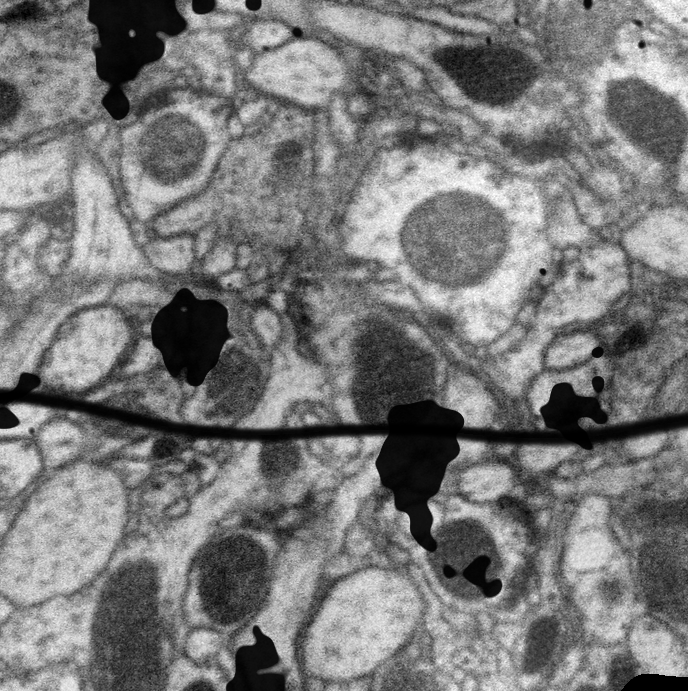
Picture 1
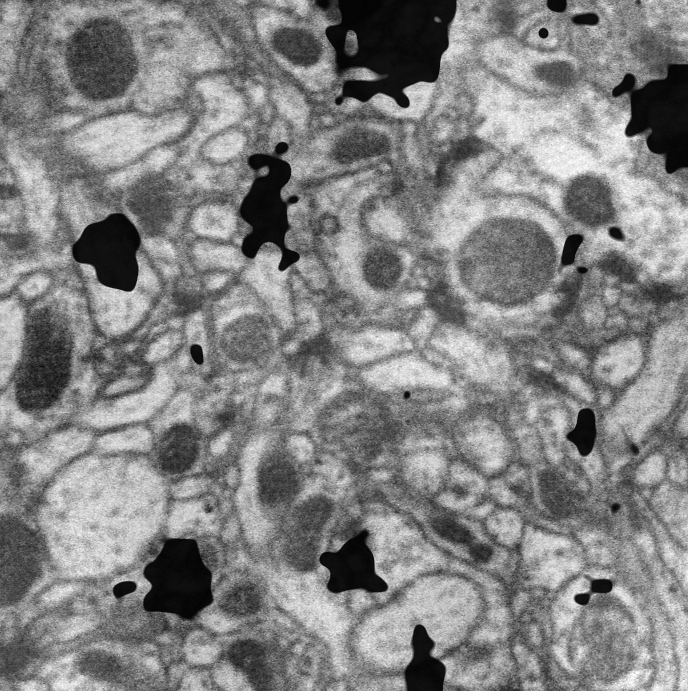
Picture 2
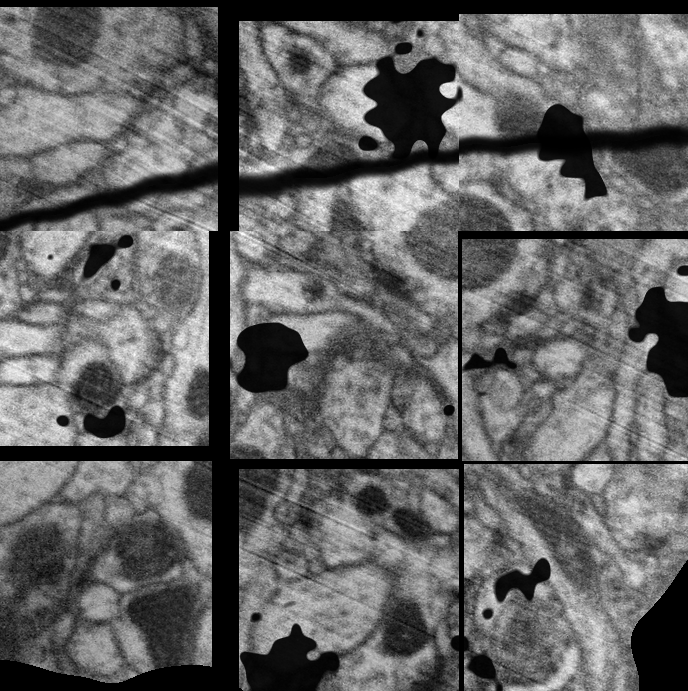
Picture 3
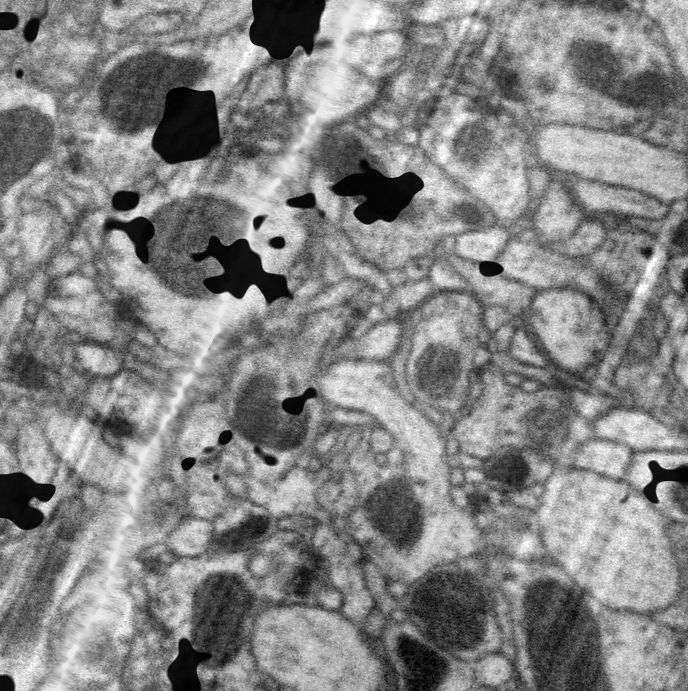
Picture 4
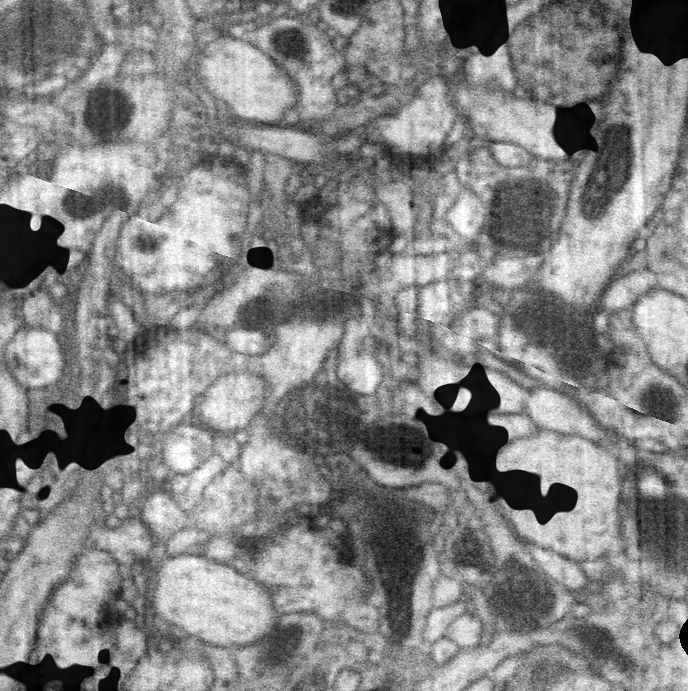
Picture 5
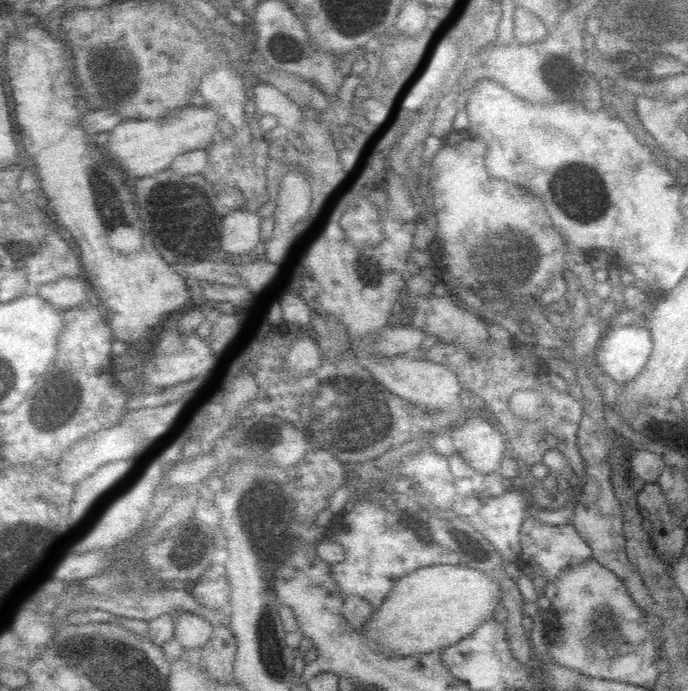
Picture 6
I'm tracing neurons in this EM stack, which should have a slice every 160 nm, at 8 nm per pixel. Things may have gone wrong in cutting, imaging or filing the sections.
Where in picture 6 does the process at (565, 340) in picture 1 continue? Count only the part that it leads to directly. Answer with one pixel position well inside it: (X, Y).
(622, 355)

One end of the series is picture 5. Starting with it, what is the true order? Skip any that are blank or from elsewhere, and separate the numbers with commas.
5, 6, 2, 3, 4, 1

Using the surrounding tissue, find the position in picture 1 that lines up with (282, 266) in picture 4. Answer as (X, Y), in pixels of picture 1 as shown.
(376, 250)

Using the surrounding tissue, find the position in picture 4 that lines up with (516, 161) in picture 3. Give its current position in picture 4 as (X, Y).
(140, 166)

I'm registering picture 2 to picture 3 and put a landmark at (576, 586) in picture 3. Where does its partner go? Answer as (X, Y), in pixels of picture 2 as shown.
(644, 585)

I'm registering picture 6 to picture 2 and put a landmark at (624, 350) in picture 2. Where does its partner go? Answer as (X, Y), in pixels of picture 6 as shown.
(617, 345)

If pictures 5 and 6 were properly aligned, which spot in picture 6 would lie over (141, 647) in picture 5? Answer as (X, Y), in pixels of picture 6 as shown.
(531, 647)

